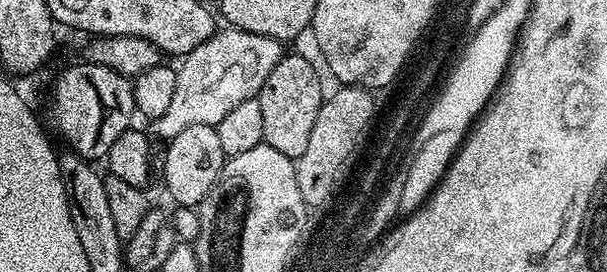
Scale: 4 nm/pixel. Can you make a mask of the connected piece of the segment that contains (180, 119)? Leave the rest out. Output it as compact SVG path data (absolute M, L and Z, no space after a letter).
M233 28L219 29L211 38L204 40L192 52L188 52L177 63L176 89L164 116L153 119L153 137L169 140L180 136L184 128L192 124L218 127L220 120L249 98L257 98L264 80L284 57L283 43L268 36L256 36L252 32Z

